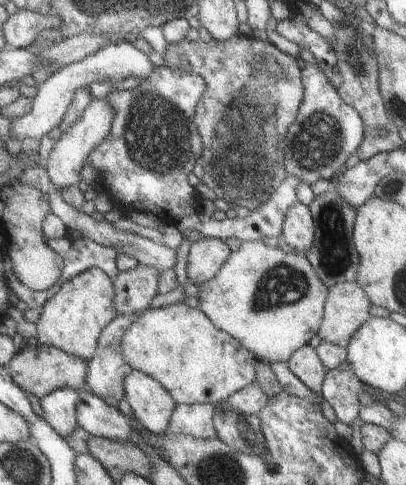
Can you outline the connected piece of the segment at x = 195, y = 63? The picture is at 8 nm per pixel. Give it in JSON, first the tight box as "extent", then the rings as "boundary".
{"extent":[161,33,303,210],"boundary":[[[236,33],[225,40],[209,40],[202,42],[199,39],[189,42],[188,40],[180,40],[171,44],[167,44],[161,54],[162,66],[170,70],[181,70],[187,74],[196,74],[204,80],[205,88],[203,94],[199,97],[195,110],[193,111],[193,122],[197,127],[197,132],[201,137],[201,152],[197,157],[197,163],[202,166],[203,173],[199,181],[211,189],[218,199],[224,200],[228,204],[240,205],[250,210],[264,203],[265,199],[275,190],[275,187],[286,177],[285,169],[282,162],[285,154],[285,133],[288,126],[295,121],[295,115],[303,98],[303,87],[300,81],[301,70],[296,66],[296,58],[278,50],[273,44],[267,41],[261,34],[256,33],[253,36],[245,36]]]}

